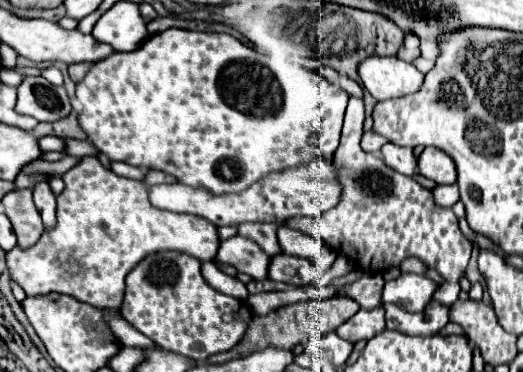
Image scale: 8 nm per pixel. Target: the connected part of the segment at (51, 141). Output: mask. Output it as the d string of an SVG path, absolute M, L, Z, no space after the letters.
M44 136L40 140L40 148L44 148L44 152L66 152L66 142L56 136Z

